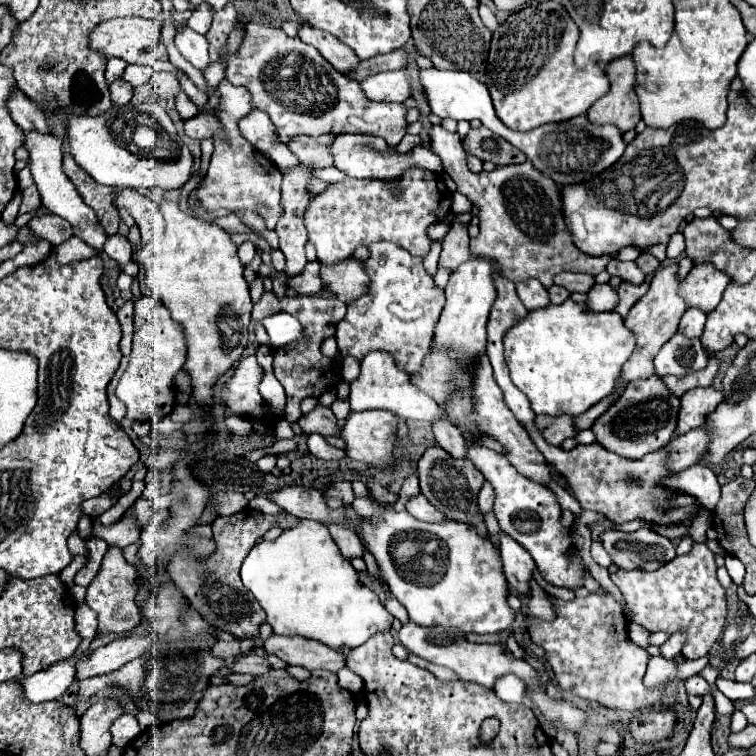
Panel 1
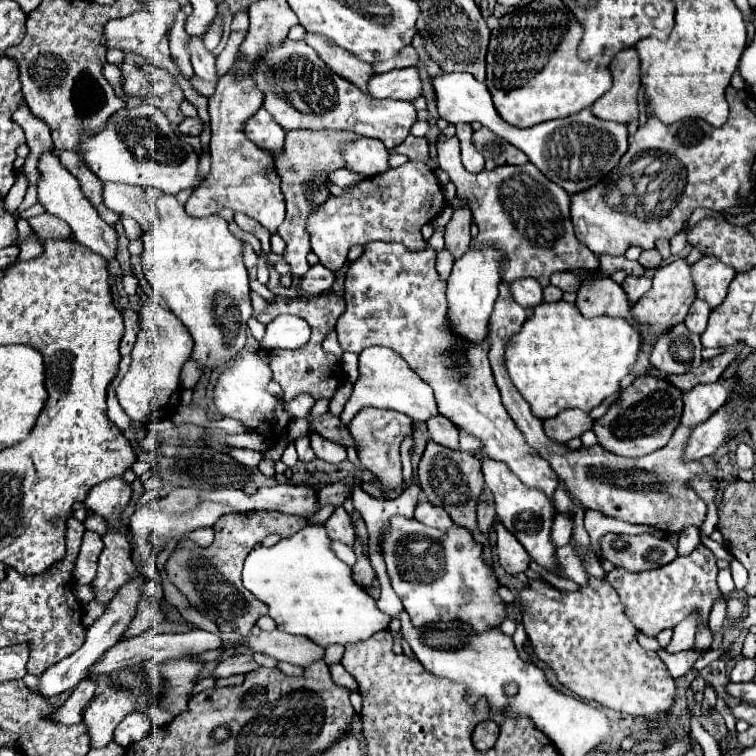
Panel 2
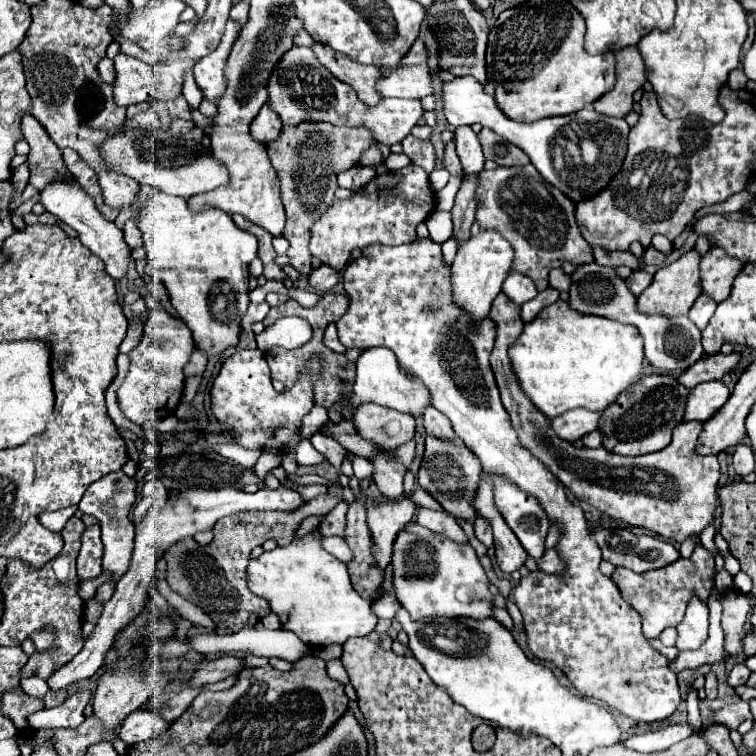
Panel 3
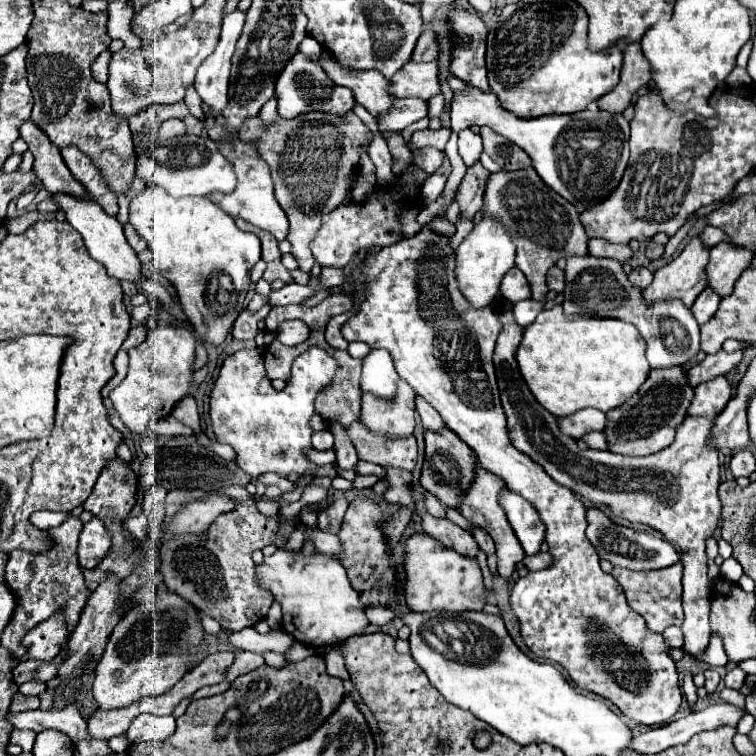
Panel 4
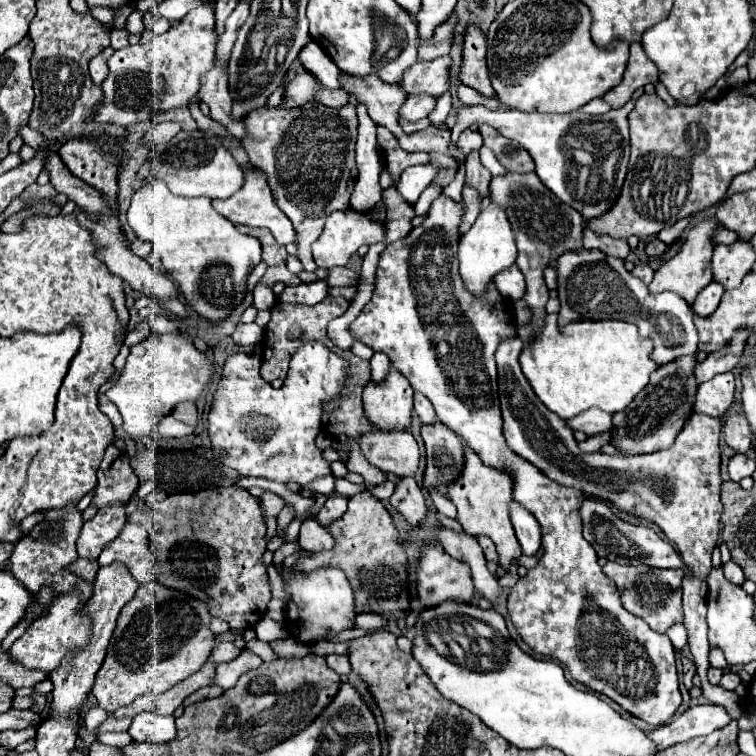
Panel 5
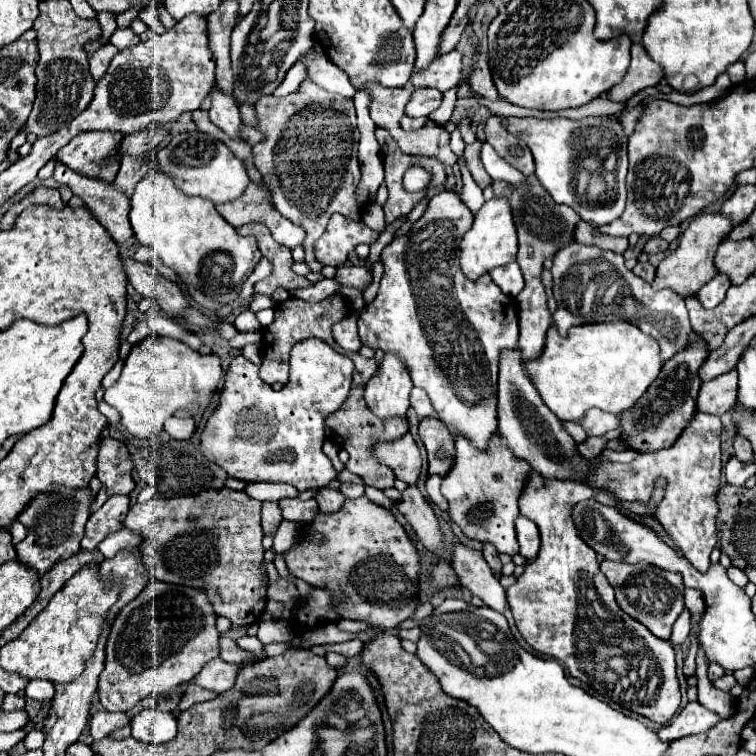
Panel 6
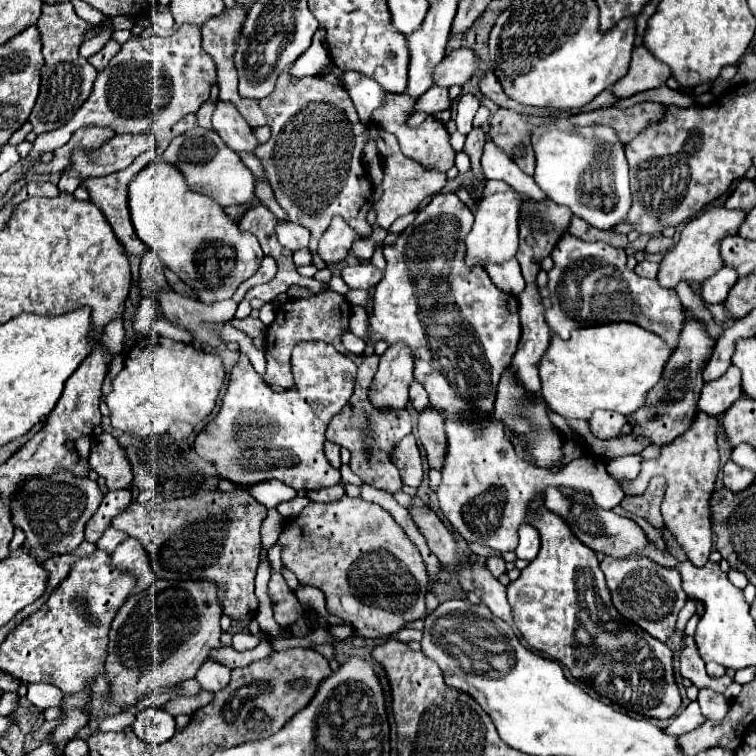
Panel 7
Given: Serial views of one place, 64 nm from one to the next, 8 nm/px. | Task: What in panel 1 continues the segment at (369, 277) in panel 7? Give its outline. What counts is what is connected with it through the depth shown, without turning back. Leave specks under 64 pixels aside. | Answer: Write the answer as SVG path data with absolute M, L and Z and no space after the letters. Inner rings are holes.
M308 262L300 276L294 276L294 278L286 280L286 288L300 294L300 296L318 294L324 288L322 278L320 278L320 264L318 262Z

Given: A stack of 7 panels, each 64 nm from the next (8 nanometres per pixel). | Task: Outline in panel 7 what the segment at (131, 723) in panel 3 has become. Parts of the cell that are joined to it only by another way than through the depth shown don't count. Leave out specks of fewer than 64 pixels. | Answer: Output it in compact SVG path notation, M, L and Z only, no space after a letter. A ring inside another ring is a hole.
M146 708L136 714L132 730L144 742L164 744L174 736L176 722L174 716L162 708Z

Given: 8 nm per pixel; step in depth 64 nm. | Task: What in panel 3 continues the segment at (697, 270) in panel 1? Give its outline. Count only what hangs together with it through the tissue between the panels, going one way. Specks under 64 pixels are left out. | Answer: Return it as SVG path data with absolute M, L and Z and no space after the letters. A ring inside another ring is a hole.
M710 248L700 260L700 284L702 292L712 300L724 302L730 296L732 282L742 270L742 262L730 258L722 248Z

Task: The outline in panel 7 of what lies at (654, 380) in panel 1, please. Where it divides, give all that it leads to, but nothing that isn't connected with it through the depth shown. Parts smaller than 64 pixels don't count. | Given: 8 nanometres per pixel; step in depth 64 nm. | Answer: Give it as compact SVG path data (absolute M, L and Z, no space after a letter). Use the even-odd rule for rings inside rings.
M686 316L682 334L680 334L680 344L676 352L668 358L668 364L664 366L662 378L658 384L648 392L644 406L638 408L636 412L628 414L626 420L632 424L632 432L640 432L640 436L648 436L650 444L654 446L666 446L678 436L682 436L694 422L696 412L698 412L698 398L700 390L704 386L702 380L702 370L712 356L714 340L706 334L706 328L692 316Z

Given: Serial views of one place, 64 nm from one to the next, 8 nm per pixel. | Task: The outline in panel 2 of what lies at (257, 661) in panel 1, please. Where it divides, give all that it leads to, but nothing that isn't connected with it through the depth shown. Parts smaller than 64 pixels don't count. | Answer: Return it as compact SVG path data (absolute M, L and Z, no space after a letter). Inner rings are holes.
M236 654L232 658L226 658L226 660L218 662L214 678L226 678L226 676L232 676L232 674L248 674L256 666L258 664L252 660L250 654Z

